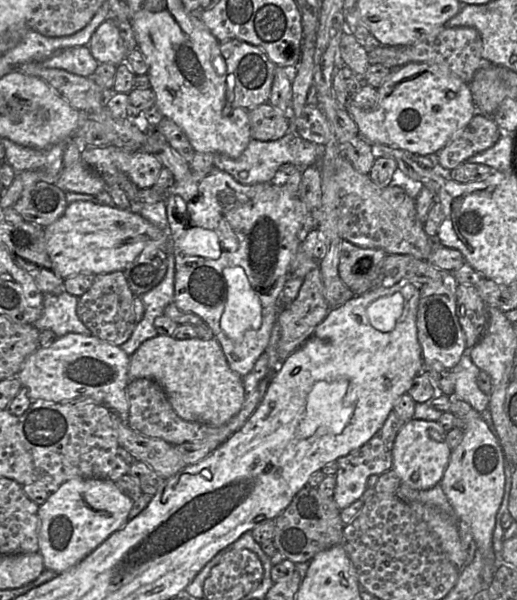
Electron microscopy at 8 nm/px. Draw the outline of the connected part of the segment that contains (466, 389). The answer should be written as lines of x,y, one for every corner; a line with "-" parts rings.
467,347
451,372
455,378
454,398
466,401
479,413
488,411
489,396
483,393
477,385
480,369
471,360

